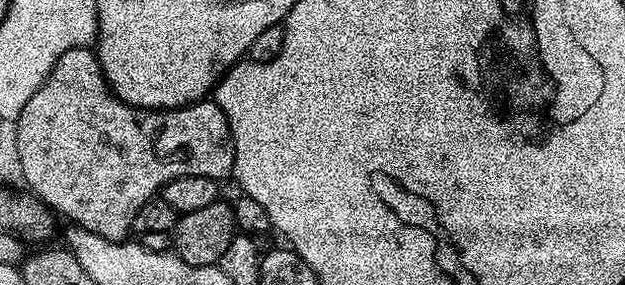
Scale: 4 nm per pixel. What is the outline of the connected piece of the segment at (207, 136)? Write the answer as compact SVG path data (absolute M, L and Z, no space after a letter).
M75 47L71 51L66 51L53 64L47 79L37 88L37 92L33 93L29 102L25 104L24 110L20 112L16 126L17 145L20 152L21 168L24 169L23 182L26 189L47 205L48 210L59 216L64 214L68 218L66 220L68 223L85 228L97 236L105 236L105 240L113 240L114 242L122 242L132 233L135 217L141 204L156 197L163 187L169 185L173 180L177 180L181 176L205 176L222 180L227 178L235 168L235 145L229 128L229 120L225 116L225 112L221 112L217 103L213 100L204 100L182 106L176 110L142 110L136 106L125 104L116 94L111 93L111 86L105 80L96 51L91 48Z

